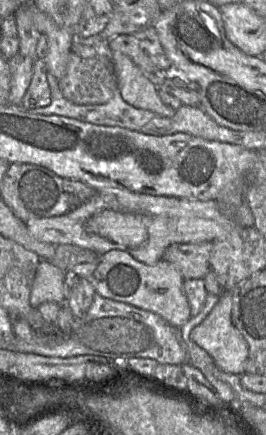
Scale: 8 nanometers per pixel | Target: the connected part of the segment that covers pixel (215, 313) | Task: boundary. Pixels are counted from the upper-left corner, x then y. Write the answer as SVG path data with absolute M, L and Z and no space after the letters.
M224 292L208 316L191 331L191 340L204 349L224 372L242 375L249 354L248 344L232 322L232 293Z

